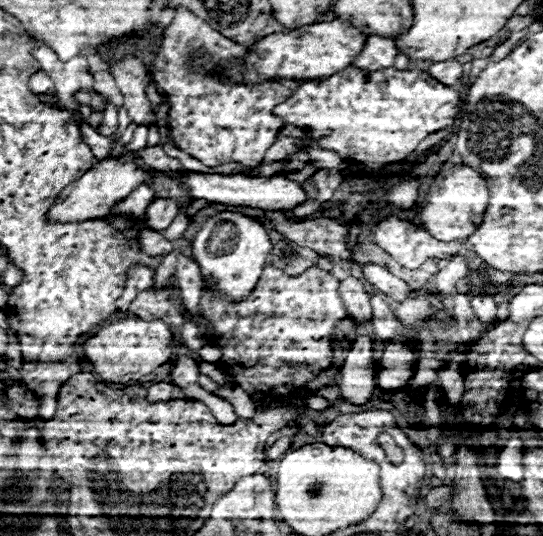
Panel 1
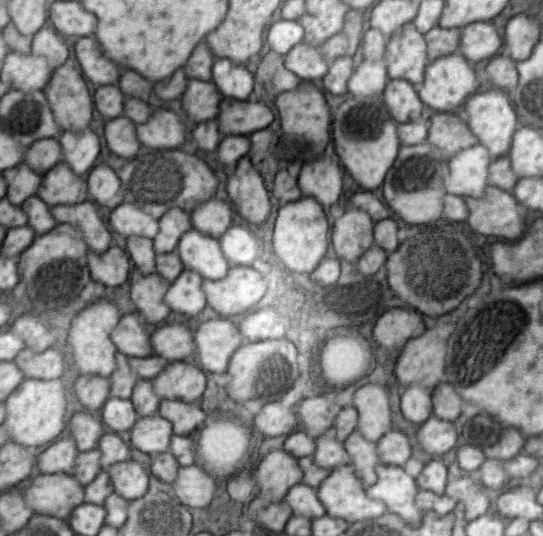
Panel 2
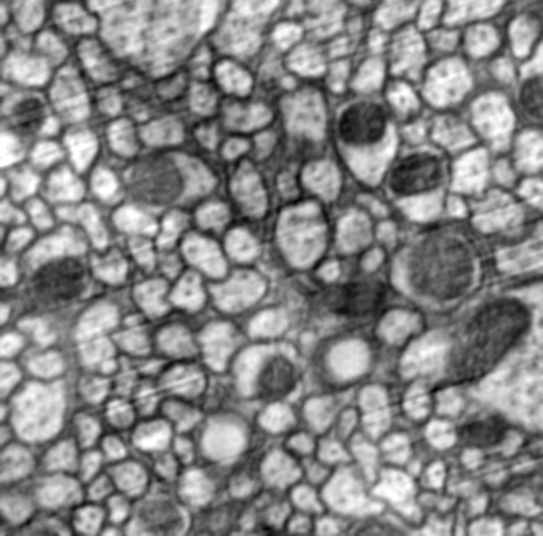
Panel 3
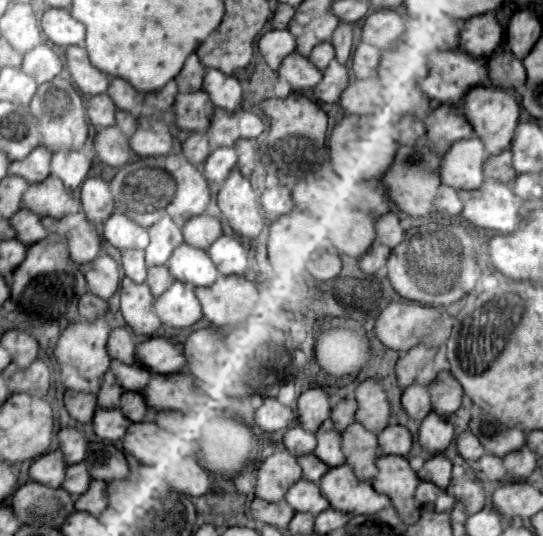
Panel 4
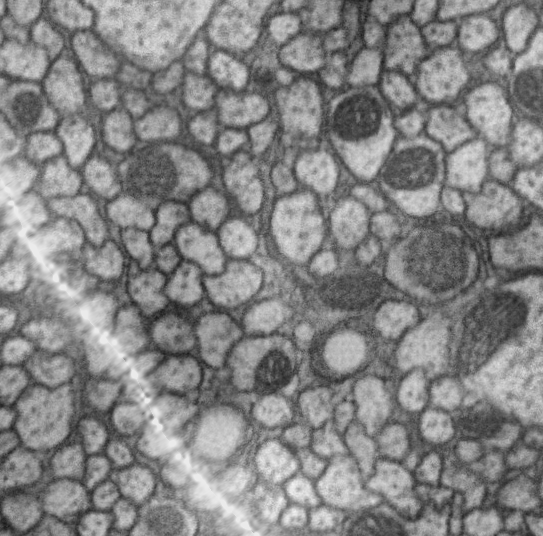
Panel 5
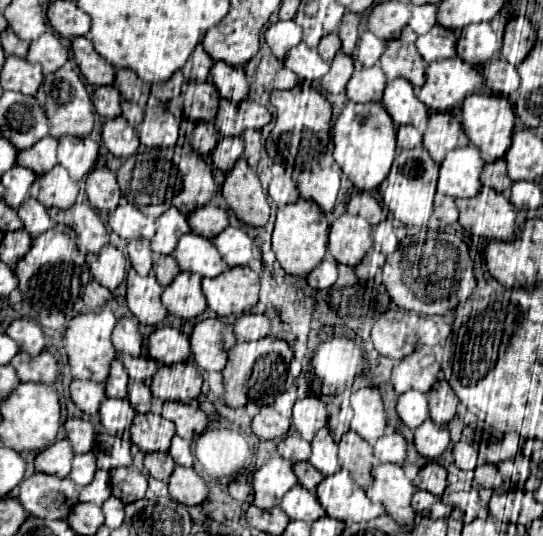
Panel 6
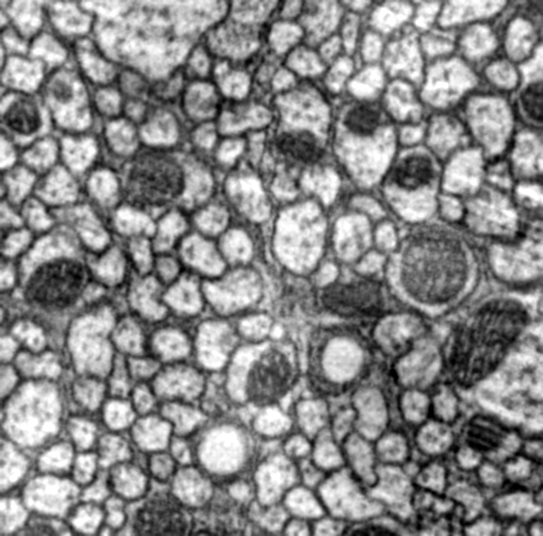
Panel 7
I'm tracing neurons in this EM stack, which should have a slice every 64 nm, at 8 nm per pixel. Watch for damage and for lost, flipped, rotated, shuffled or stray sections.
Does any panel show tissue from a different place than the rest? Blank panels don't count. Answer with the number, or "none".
1

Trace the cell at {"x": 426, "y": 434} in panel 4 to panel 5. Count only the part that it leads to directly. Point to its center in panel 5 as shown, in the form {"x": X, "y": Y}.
{"x": 436, "y": 426}

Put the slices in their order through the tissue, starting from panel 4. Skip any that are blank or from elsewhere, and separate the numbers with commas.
4, 6, 7, 2, 3, 5

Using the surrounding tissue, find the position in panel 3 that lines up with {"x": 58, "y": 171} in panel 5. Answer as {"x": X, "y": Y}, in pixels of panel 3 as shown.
{"x": 63, "y": 178}

